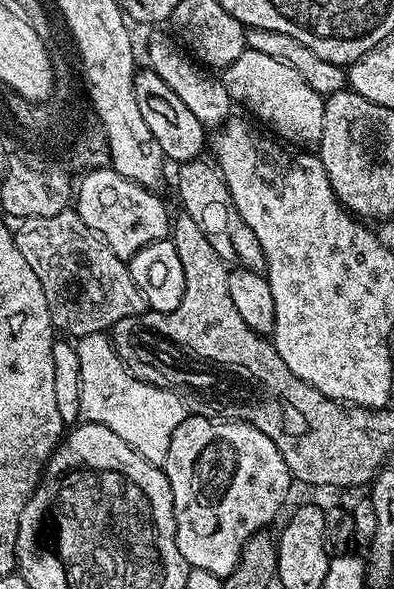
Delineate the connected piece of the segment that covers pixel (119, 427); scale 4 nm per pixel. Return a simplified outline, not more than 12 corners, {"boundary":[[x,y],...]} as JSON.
{"boundary":[[83,335],[81,418],[165,464],[188,408]]}

